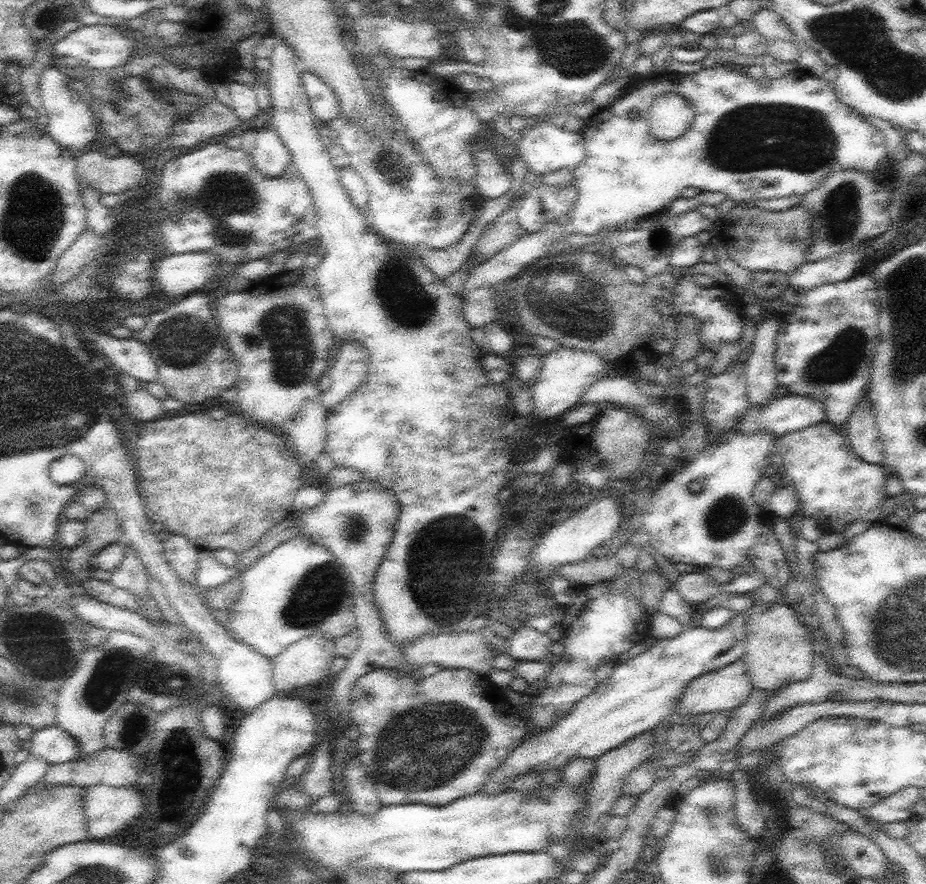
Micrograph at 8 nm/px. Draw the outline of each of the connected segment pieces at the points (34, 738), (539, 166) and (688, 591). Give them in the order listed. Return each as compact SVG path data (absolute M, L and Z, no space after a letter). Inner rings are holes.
M57 725L38 730L31 736L29 752L42 758L48 765L60 765L71 762L79 752L79 743Z
M548 117L538 119L538 123L528 126L528 130L525 130L522 139L517 143L516 149L527 162L528 170L537 175L542 174L542 176L561 168L573 168L573 170L576 170L582 159L586 157L583 133L558 127L549 121Z
M700 571L681 574L680 579L674 584L682 598L688 600L693 606L717 595L720 592L720 585L722 585L705 572Z

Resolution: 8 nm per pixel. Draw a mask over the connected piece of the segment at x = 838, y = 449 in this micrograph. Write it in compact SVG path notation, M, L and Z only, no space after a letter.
M822 421L814 426L789 432L777 438L777 469L786 475L796 488L800 498L800 507L806 516L815 518L818 522L830 522L830 532L840 534L845 532L856 520L865 523L880 523L883 521L882 506L889 498L886 491L887 476L885 467L860 459L852 447L844 429L836 428L830 421Z

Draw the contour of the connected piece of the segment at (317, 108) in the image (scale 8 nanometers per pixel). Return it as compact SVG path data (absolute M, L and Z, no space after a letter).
M308 70L302 72L302 81L315 118L329 125L331 120L341 114L340 102L335 90L332 90L332 86L328 86L320 76Z

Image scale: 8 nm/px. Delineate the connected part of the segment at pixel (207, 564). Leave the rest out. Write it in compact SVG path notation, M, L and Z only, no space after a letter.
M200 550L198 555L198 571L196 571L198 587L201 591L206 592L208 589L214 589L230 580L232 577L242 573L246 570L238 570L235 567L226 567L221 564L214 556L214 551Z

